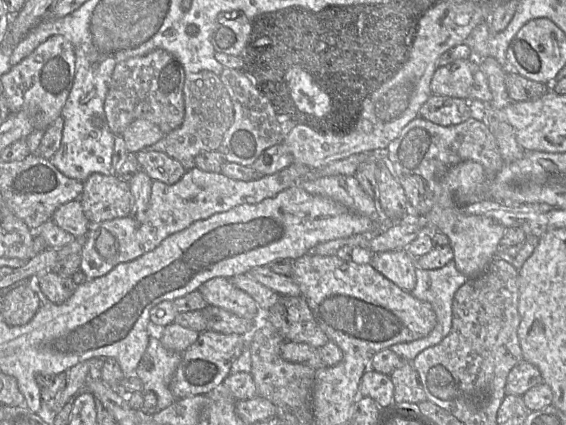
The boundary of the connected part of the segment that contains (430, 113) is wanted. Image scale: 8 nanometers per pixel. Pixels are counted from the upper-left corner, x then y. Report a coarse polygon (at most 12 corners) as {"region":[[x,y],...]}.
{"region":[[432,94],[419,116],[440,126],[471,117],[467,99]]}

